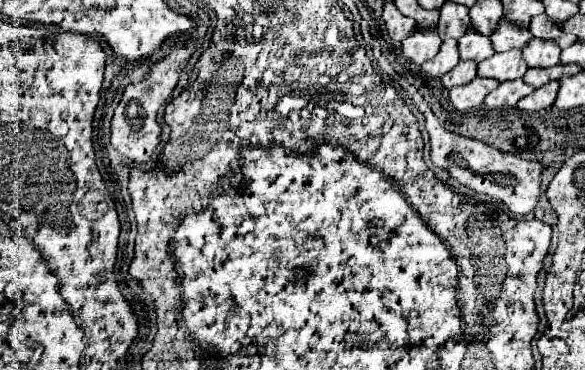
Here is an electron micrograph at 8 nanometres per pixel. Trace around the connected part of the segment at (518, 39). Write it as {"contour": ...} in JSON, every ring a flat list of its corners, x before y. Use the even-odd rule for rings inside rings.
{"contour":[[506,18,500,20,498,28,494,30,494,34,490,36,492,40,492,48,496,52,506,52,506,50,520,50,522,46,526,46,532,40,532,34,528,28,524,26,516,26,514,22,508,22]]}

